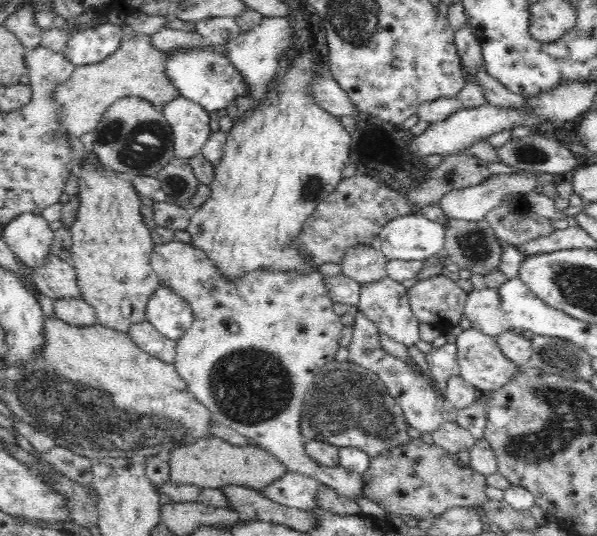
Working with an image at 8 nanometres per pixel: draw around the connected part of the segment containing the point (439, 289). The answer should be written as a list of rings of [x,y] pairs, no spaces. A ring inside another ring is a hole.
[[[440,273],[438,277],[430,277],[430,279],[422,281],[422,283],[414,283],[414,285],[410,285],[410,289],[408,289],[410,307],[412,307],[414,315],[418,317],[418,321],[420,321],[420,323],[432,323],[434,327],[444,329],[444,333],[446,333],[446,329],[452,329],[452,327],[460,325],[462,317],[466,315],[464,311],[466,311],[468,295],[470,295],[470,293],[462,291],[456,281],[452,281],[450,277],[444,277],[442,273]]]

